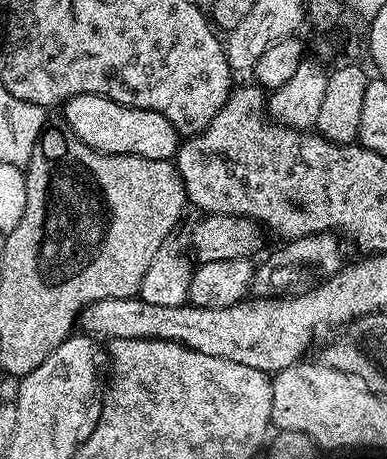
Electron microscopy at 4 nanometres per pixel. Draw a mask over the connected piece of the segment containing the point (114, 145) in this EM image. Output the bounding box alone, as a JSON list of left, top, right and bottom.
[64,94,183,160]

